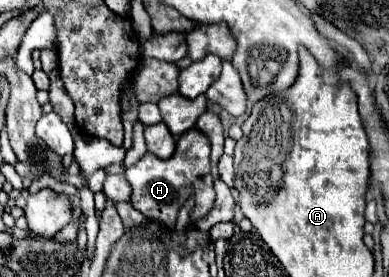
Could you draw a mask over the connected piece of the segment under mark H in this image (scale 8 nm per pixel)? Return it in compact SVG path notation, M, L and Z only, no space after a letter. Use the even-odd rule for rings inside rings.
M189 129L183 133L177 141L177 149L173 157L169 159L159 159L151 153L145 153L135 165L127 167L125 177L131 185L131 199L129 203L141 211L149 219L157 219L165 223L167 227L175 225L177 213L181 205L187 201L189 193L195 193L195 207L191 211L191 221L201 219L213 205L215 201L215 191L213 191L213 177L211 177L211 167L209 167L209 139L199 131L199 129Z

